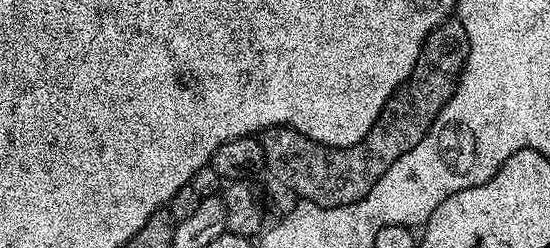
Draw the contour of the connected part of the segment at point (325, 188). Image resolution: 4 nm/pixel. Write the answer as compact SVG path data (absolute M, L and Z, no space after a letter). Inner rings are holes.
M456 18L444 20L444 22L423 42L419 58L411 70L411 74L391 94L391 98L383 106L375 126L355 146L350 148L324 148L319 142L299 134L293 128L267 128L260 133L259 139L265 155L265 168L283 187L297 195L298 201L306 200L315 206L324 208L345 208L348 204L357 204L369 193L371 186L391 170L392 164L407 150L411 150L427 134L427 130L435 122L439 110L447 106L447 102L455 94L461 72L467 62L469 43L467 42L467 30L463 30L461 21Z

